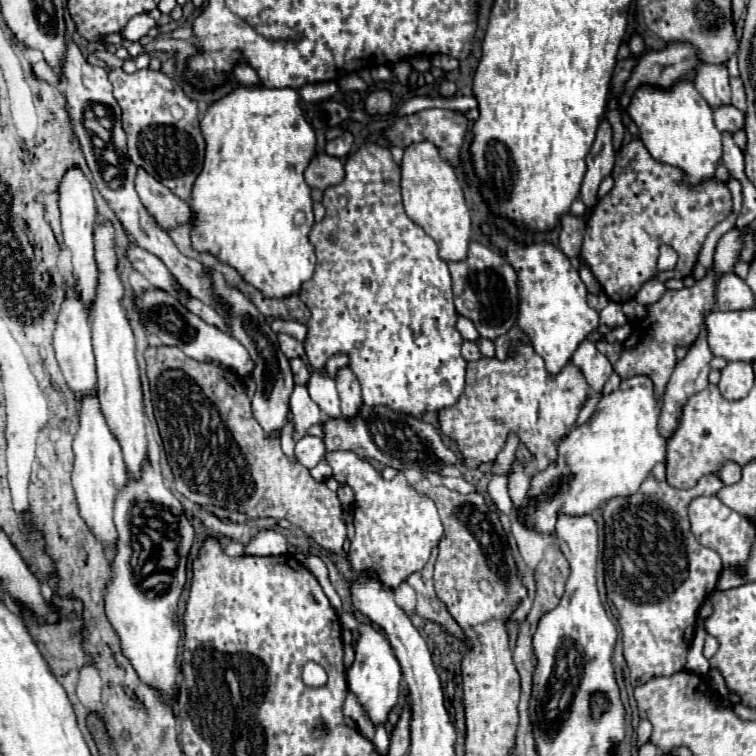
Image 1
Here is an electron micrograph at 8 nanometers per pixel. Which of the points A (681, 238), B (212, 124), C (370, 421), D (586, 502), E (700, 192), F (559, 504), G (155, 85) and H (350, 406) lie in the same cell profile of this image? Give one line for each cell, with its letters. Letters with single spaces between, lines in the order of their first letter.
A E
B
C
D F
G
H

